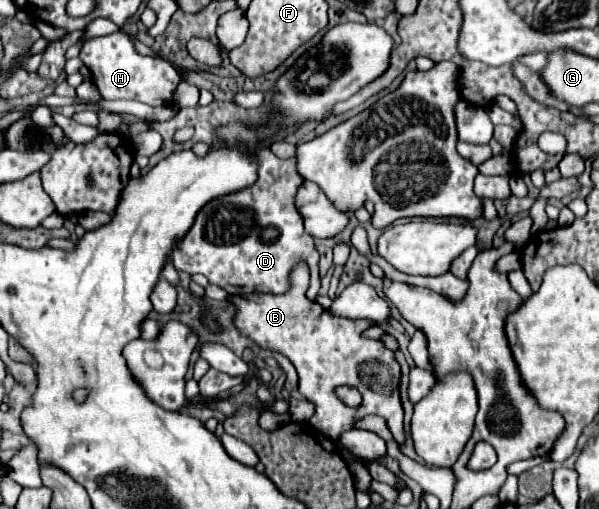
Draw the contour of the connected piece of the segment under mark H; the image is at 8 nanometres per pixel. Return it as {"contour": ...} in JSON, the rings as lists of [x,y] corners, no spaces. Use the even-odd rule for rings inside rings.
{"contour":[[[121,30],[89,39],[83,45],[79,59],[91,69],[91,79],[103,99],[135,99],[149,103],[151,107],[169,105],[173,101],[173,91],[181,81],[175,67],[171,67],[167,61],[137,53],[129,36]]]}

